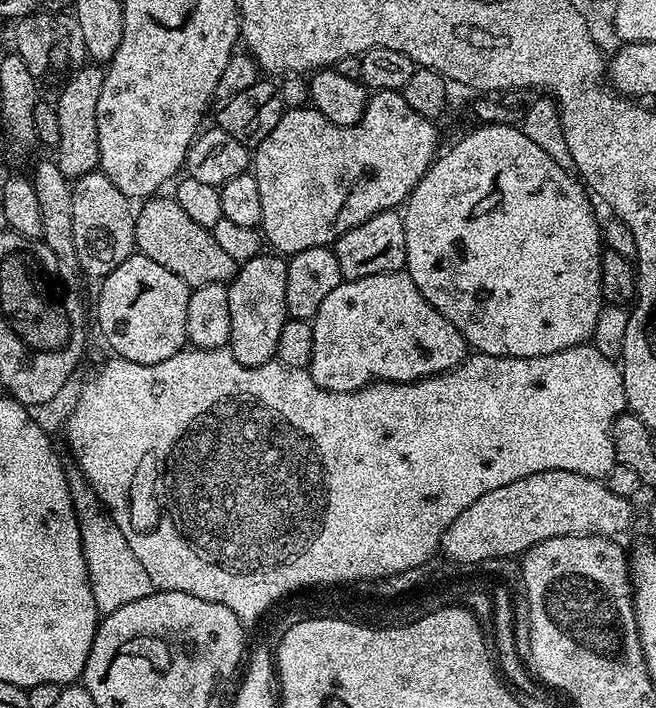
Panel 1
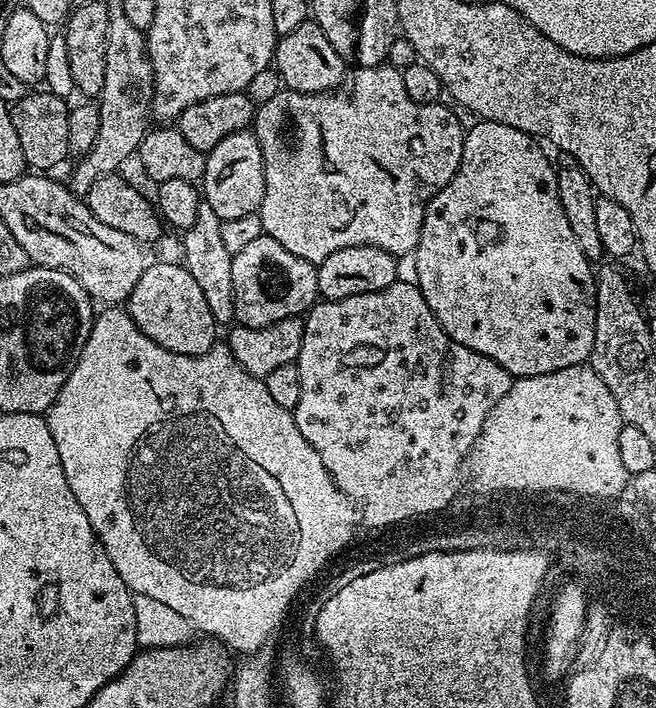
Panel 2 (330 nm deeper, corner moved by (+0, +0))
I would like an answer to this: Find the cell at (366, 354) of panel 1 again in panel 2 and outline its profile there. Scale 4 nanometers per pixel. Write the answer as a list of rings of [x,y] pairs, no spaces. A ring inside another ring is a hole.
[[[397,282],[386,286],[386,290],[358,294],[354,298],[317,302],[308,309],[303,322],[302,350],[298,361],[302,378],[302,398],[294,409],[296,425],[302,438],[306,438],[306,442],[310,442],[314,450],[318,450],[318,458],[322,458],[322,466],[326,468],[336,487],[348,498],[365,503],[365,515],[368,516],[369,523],[387,523],[411,512],[437,508],[444,504],[453,489],[457,461],[460,456],[472,451],[490,410],[494,410],[506,390],[510,390],[514,378],[506,370],[502,370],[502,366],[498,366],[494,358],[486,358],[486,354],[478,354],[478,350],[470,350],[451,340],[446,330],[442,330],[438,318],[434,318],[430,306],[426,306],[426,298],[422,298],[419,288],[412,282]]]

